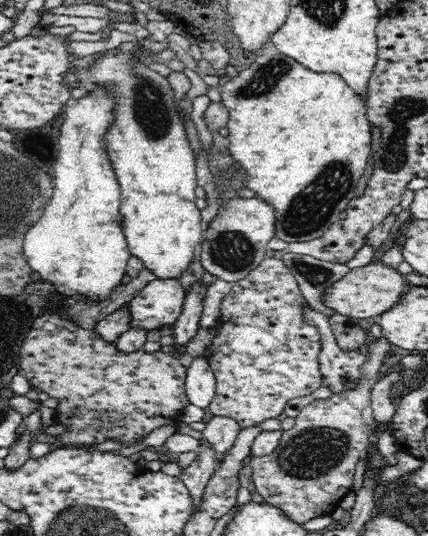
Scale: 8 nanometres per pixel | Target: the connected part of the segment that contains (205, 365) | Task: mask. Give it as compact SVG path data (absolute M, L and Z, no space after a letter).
M207 353L194 358L187 369L187 379L185 380L186 396L190 403L203 409L209 407L215 396L216 385Z

